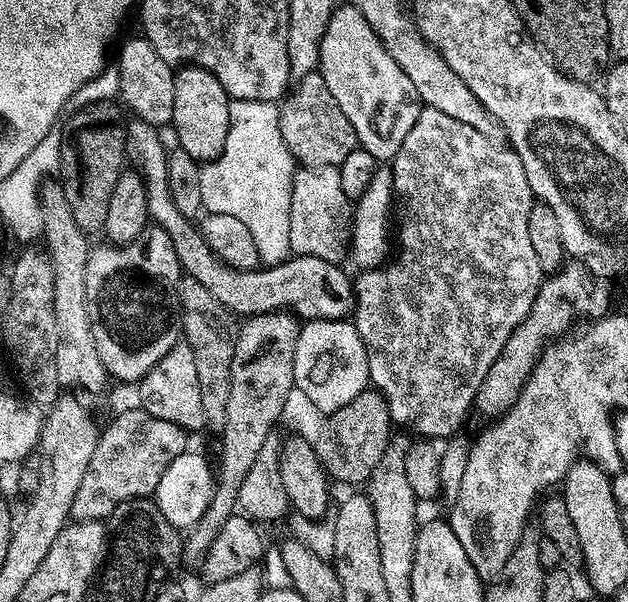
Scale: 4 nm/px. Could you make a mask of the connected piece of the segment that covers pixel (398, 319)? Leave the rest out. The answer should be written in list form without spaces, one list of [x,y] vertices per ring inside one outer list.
[[[423,107],[416,124],[408,131],[407,138],[392,159],[393,203],[396,205],[396,214],[398,210],[398,244],[402,249],[399,250],[398,257],[394,261],[391,259],[385,267],[359,271],[358,280],[356,276],[353,281],[352,323],[360,334],[364,350],[368,354],[370,384],[386,399],[391,421],[395,425],[403,424],[404,427],[419,432],[422,435],[419,437],[422,438],[434,438],[430,436],[450,438],[459,431],[462,419],[474,408],[474,399],[480,390],[480,382],[484,382],[488,370],[492,370],[492,362],[496,362],[500,350],[504,350],[504,342],[508,342],[512,330],[516,330],[516,326],[520,326],[520,322],[524,322],[524,318],[532,310],[532,302],[544,279],[540,263],[536,260],[536,253],[532,250],[531,239],[528,238],[529,210],[536,200],[534,192],[528,184],[528,174],[520,158],[509,147],[501,148],[500,144],[480,134],[472,126],[466,126],[463,122],[448,117],[443,111]]]

